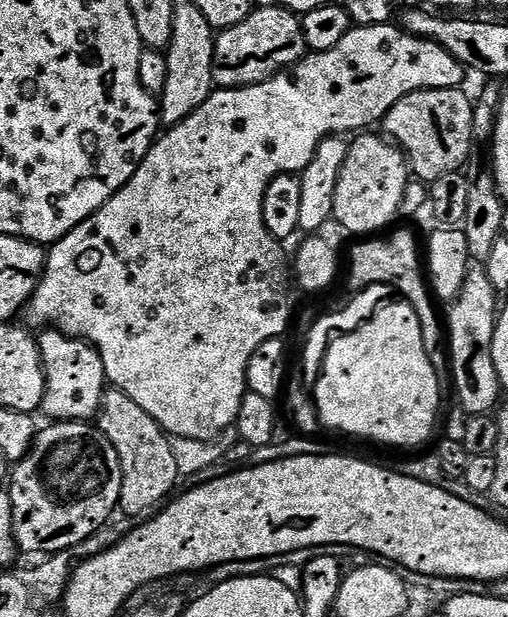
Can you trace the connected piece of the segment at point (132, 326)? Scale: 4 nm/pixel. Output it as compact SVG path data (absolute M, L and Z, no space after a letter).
M393 23L374 27L354 26L335 45L326 51L315 51L297 60L277 75L272 75L262 83L252 83L249 87L223 87L215 89L186 119L172 124L169 131L160 136L149 148L140 165L135 169L131 181L112 195L96 213L87 217L71 233L67 233L48 248L45 256L45 272L35 289L35 293L23 308L24 318L29 318L28 326L36 329L53 328L65 332L70 337L80 337L97 348L103 361L105 378L116 390L127 393L139 409L147 409L151 417L170 436L191 437L192 439L215 439L237 422L239 405L247 393L245 374L251 353L263 345L263 341L284 336L289 327L293 311L289 308L289 283L291 287L291 259L285 256L282 240L269 232L263 221L263 197L267 185L276 175L291 175L304 171L305 166L315 157L319 145L330 137L341 137L344 131L360 132L369 129L372 123L380 124L385 114L392 109L395 101L416 91L427 89L451 89L464 84L467 69L447 49L430 39L421 39Z

